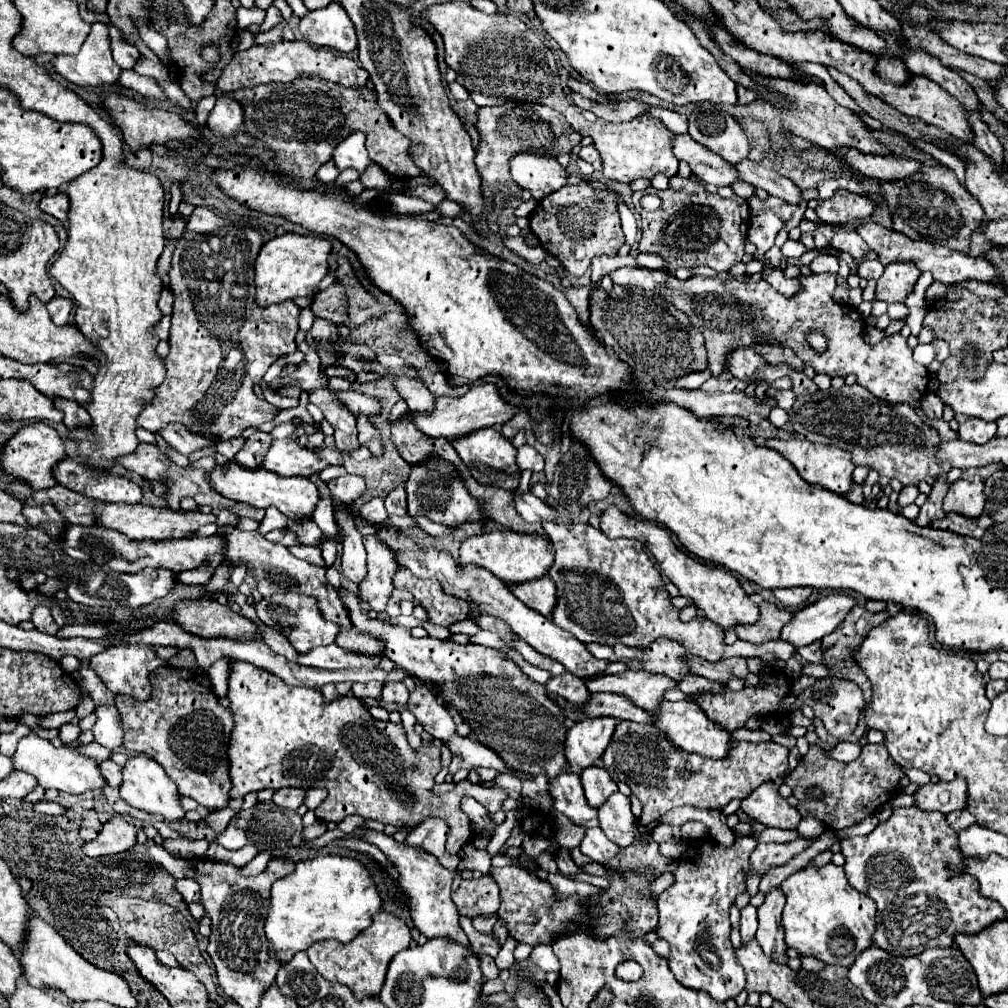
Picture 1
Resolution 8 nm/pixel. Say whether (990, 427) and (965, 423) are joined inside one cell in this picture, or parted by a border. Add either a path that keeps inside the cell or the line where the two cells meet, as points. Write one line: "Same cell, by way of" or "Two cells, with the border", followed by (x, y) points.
Same cell, by way of (976, 433)

